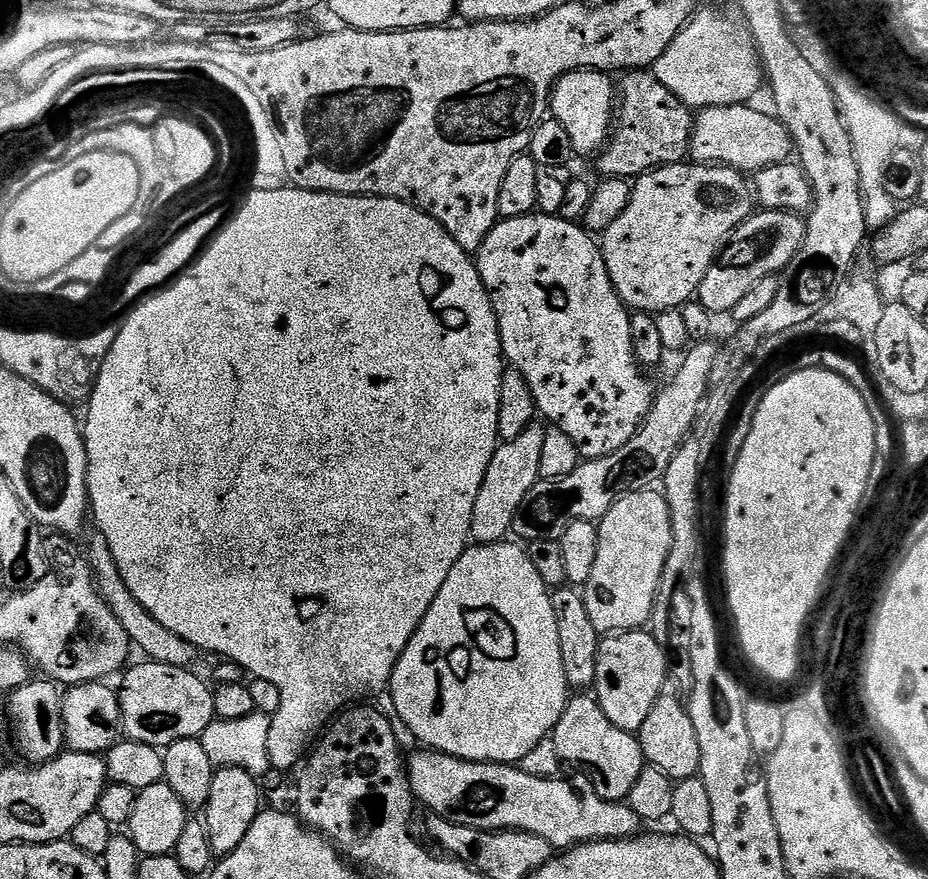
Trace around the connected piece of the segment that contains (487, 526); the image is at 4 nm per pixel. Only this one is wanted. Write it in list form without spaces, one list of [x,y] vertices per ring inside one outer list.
[[[533,422],[526,430],[522,430],[522,434],[518,434],[518,438],[503,441],[497,447],[490,462],[490,470],[486,470],[482,490],[478,490],[478,502],[474,502],[470,536],[475,543],[499,544],[507,537],[504,535],[512,532],[514,514],[518,514],[518,506],[522,506],[522,498],[526,498],[526,494],[530,494],[532,487],[542,479],[540,467],[542,438],[545,431],[543,423]]]

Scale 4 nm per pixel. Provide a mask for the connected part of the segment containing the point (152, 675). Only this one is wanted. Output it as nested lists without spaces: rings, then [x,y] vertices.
[[[145,659],[143,663],[132,664],[123,673],[124,689],[121,687],[118,692],[124,719],[123,735],[161,750],[182,738],[195,740],[200,737],[206,726],[217,719],[209,681],[195,676],[191,667],[166,665],[152,659]]]

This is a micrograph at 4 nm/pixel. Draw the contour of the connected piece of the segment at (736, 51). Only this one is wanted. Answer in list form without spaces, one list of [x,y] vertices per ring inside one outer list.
[[[699,12],[689,19],[674,42],[670,42],[666,54],[658,58],[654,75],[689,110],[747,105],[762,85],[761,65],[752,64],[748,57],[748,51],[752,52],[754,48],[751,35],[720,12]]]

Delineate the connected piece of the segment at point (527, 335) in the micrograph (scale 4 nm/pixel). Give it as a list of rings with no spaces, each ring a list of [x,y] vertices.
[[[533,214],[531,216],[519,216],[509,220],[501,219],[496,223],[490,230],[488,237],[482,242],[479,252],[475,253],[474,256],[474,263],[480,275],[480,281],[484,283],[484,289],[488,292],[496,321],[500,327],[500,345],[504,351],[505,361],[511,367],[513,364],[514,367],[527,375],[525,377],[531,386],[537,413],[541,417],[545,416],[543,419],[549,425],[560,428],[562,434],[570,437],[570,442],[574,442],[574,446],[578,446],[580,455],[584,460],[597,460],[603,456],[609,456],[614,454],[614,450],[626,446],[626,442],[630,442],[630,438],[634,438],[634,434],[640,431],[641,424],[644,423],[644,419],[652,409],[654,399],[654,387],[652,388],[651,382],[640,373],[642,371],[641,365],[632,350],[632,339],[630,338],[632,316],[612,284],[610,274],[606,270],[601,245],[597,241],[595,244],[591,239],[593,237],[579,223],[565,220],[561,215]]]

